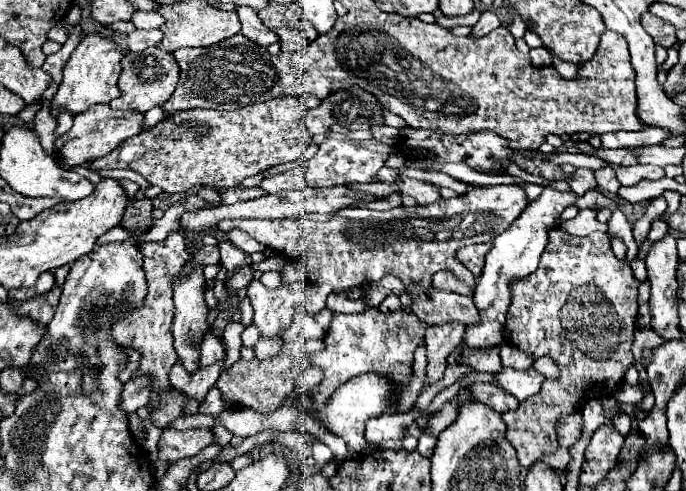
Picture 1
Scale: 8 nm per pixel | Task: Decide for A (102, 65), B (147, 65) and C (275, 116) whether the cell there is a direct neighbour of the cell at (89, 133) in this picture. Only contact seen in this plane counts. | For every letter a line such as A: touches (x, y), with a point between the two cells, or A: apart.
A: touches (91, 107)
B: touches (126, 110)
C: touches (117, 146)

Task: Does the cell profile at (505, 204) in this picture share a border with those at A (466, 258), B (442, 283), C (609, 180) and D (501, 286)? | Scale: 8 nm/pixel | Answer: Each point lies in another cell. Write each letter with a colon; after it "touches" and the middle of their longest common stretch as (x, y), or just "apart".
A: touches (464, 264)
B: touches (453, 274)
C: apart
D: touches (511, 223)

